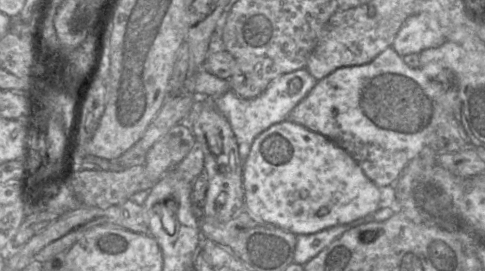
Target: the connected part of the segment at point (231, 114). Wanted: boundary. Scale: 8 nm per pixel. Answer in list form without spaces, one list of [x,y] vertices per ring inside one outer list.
[[[201,68],[189,76],[187,71],[187,78],[184,82],[183,92],[188,92],[189,94],[197,96],[198,98],[211,99],[215,108],[226,117],[237,141],[239,157],[243,166],[248,157],[254,139],[272,125],[288,119],[291,111],[309,94],[309,92],[316,86],[317,82],[318,80],[314,78],[306,68],[302,68],[277,77],[269,84],[266,90],[257,97],[252,99],[244,99],[230,90],[228,79],[221,79],[216,77],[206,71],[206,69]]]

